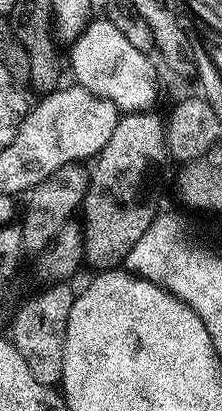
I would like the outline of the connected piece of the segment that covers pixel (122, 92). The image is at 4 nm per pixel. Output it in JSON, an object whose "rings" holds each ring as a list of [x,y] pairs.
{"rings":[[[92,19],[83,33],[70,46],[71,73],[74,84],[88,89],[93,95],[115,105],[123,113],[142,113],[156,108],[159,85],[155,82],[155,69],[151,57],[137,51],[117,27],[106,19]]]}

